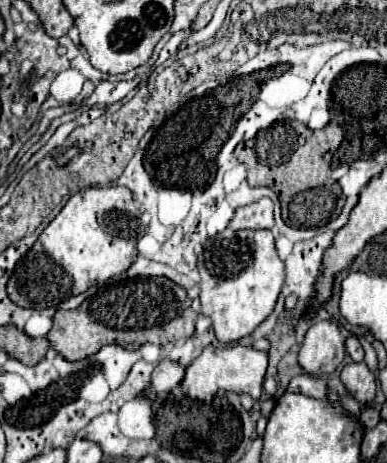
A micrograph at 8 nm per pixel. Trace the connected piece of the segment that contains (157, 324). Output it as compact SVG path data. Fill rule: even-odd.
M122 278L108 280L98 292L86 298L74 310L58 310L52 330L48 332L50 346L66 360L84 360L96 354L104 344L118 344L126 350L136 350L146 342L166 346L194 334L196 312L186 290L168 278Z

